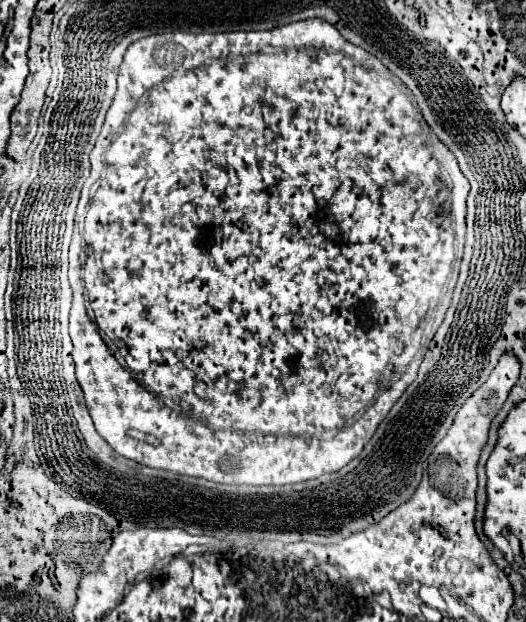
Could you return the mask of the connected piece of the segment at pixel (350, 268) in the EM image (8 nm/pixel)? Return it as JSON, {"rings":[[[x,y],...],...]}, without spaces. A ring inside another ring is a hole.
{"rings":[[[320,18],[292,22],[292,24],[265,31],[230,31],[217,34],[171,32],[164,33],[162,36],[148,36],[148,38],[142,38],[142,40],[136,40],[134,44],[130,44],[130,48],[124,54],[124,62],[120,65],[118,92],[113,98],[102,130],[89,156],[90,176],[81,190],[73,236],[70,246],[68,246],[68,284],[72,290],[68,329],[73,345],[72,359],[74,360],[76,379],[84,390],[86,406],[90,410],[90,416],[94,420],[98,434],[118,454],[122,454],[142,466],[170,470],[170,472],[184,474],[184,476],[206,478],[206,480],[220,482],[220,484],[254,484],[254,486],[272,484],[272,486],[278,486],[278,484],[296,484],[296,482],[304,482],[304,480],[314,480],[322,474],[338,472],[352,458],[356,458],[362,452],[364,444],[376,432],[378,424],[386,418],[386,414],[390,412],[394,402],[402,396],[406,386],[409,386],[417,378],[424,353],[444,320],[444,314],[451,304],[457,283],[461,260],[454,260],[454,224],[456,224],[456,234],[464,234],[467,213],[466,200],[470,184],[466,180],[466,176],[460,172],[458,162],[452,156],[452,152],[448,152],[448,148],[444,148],[444,144],[434,136],[434,132],[424,122],[422,112],[416,108],[414,96],[408,92],[408,88],[402,82],[389,77],[390,72],[378,62],[376,56],[368,54],[366,50],[344,40],[334,26],[330,26],[328,22],[324,22]],[[448,278],[450,278],[450,292],[446,292],[446,296],[442,296],[442,304],[440,304],[440,292],[442,292],[444,284],[448,282]],[[119,360],[125,360],[126,365],[121,366]]]}

